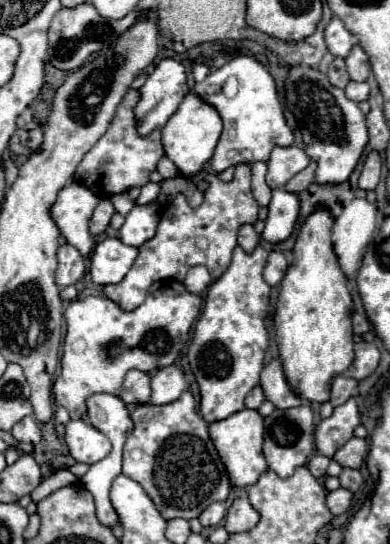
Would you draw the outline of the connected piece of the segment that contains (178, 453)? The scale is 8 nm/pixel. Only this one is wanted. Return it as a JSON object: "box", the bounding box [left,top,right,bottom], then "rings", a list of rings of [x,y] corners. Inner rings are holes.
{"box":[122,390,232,520],"rings":[[[190,390],[182,392],[182,398],[166,406],[138,404],[130,418],[134,422],[134,430],[124,444],[122,472],[134,478],[146,490],[164,520],[198,518],[206,506],[212,502],[224,502],[228,498],[232,482],[208,436],[208,422],[200,416]],[[164,460],[168,466],[160,466]]]}

